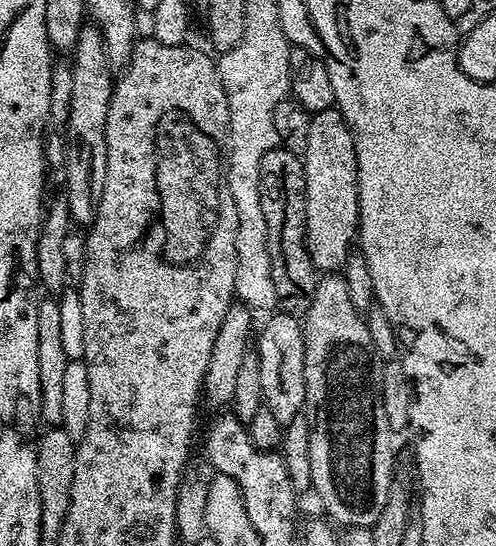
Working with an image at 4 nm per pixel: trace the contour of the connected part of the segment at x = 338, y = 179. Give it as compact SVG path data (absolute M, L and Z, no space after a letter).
M338 108L311 115L309 144L301 157L305 168L307 251L316 271L342 271L359 232L359 185L353 136L345 116Z

